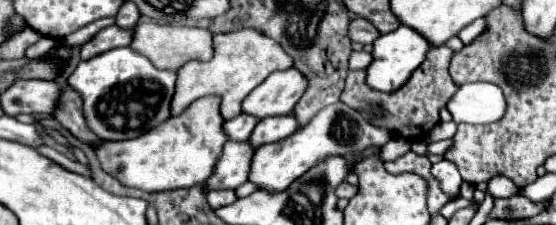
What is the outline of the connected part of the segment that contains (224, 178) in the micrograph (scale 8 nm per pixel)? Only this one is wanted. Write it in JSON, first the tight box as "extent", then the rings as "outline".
{"extent":[205,142,253,190],"outline":[[[227,142],[215,164],[213,174],[205,180],[205,190],[235,190],[247,182],[253,150],[247,142]]]}

